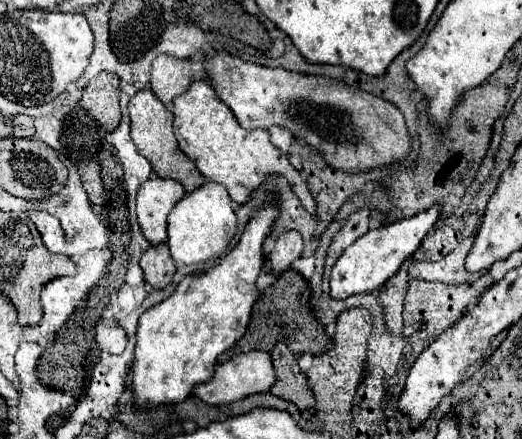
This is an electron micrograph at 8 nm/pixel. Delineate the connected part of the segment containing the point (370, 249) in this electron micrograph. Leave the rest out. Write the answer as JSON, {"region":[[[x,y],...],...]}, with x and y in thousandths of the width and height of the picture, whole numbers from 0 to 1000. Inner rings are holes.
{"region":[[[831,467],[816,481],[797,485],[785,499],[770,499],[747,513],[732,513],[724,522],[705,526],[686,549],[678,549],[670,563],[659,567],[651,590],[636,608],[632,626],[632,677],[636,681],[663,681],[674,672],[713,667],[728,654],[736,654],[766,613],[766,604],[805,563],[808,540],[828,522],[843,490],[843,472]]]}

